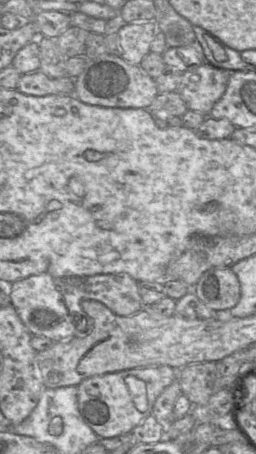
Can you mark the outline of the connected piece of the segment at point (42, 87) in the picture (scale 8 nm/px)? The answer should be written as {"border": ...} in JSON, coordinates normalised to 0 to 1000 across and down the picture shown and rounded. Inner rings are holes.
{"border":[[[145,154],[86,163],[70,181],[66,198],[82,205],[133,211],[285,207],[289,174],[266,167],[195,172],[156,154]]]}

